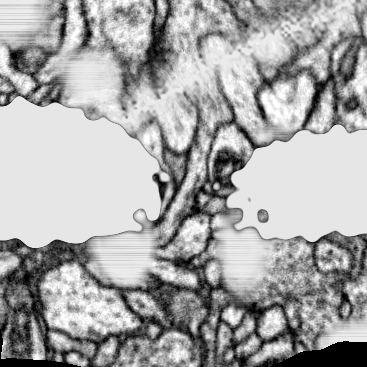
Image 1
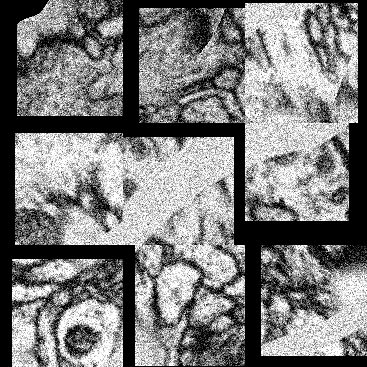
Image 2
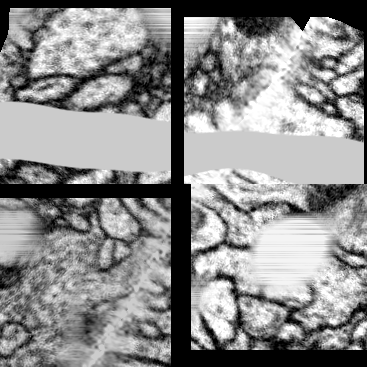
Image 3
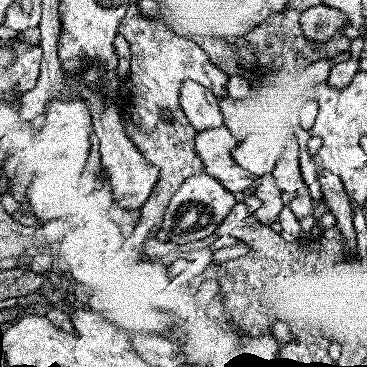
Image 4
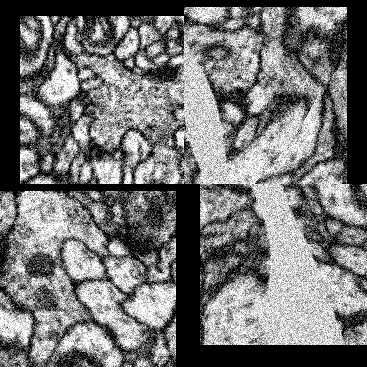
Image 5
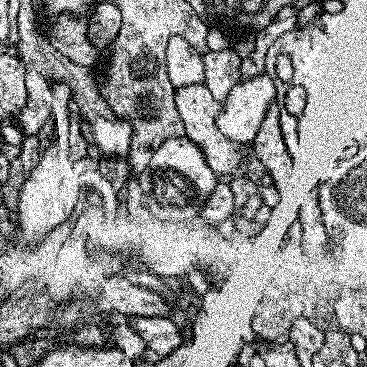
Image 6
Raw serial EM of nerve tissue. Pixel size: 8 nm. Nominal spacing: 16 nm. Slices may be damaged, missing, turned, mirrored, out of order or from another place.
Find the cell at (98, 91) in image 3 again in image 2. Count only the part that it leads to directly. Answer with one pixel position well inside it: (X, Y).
(54, 269)

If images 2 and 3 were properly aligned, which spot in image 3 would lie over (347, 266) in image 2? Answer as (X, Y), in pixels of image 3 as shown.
(268, 22)

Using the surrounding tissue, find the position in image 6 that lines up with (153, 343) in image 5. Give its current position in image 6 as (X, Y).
(245, 160)

